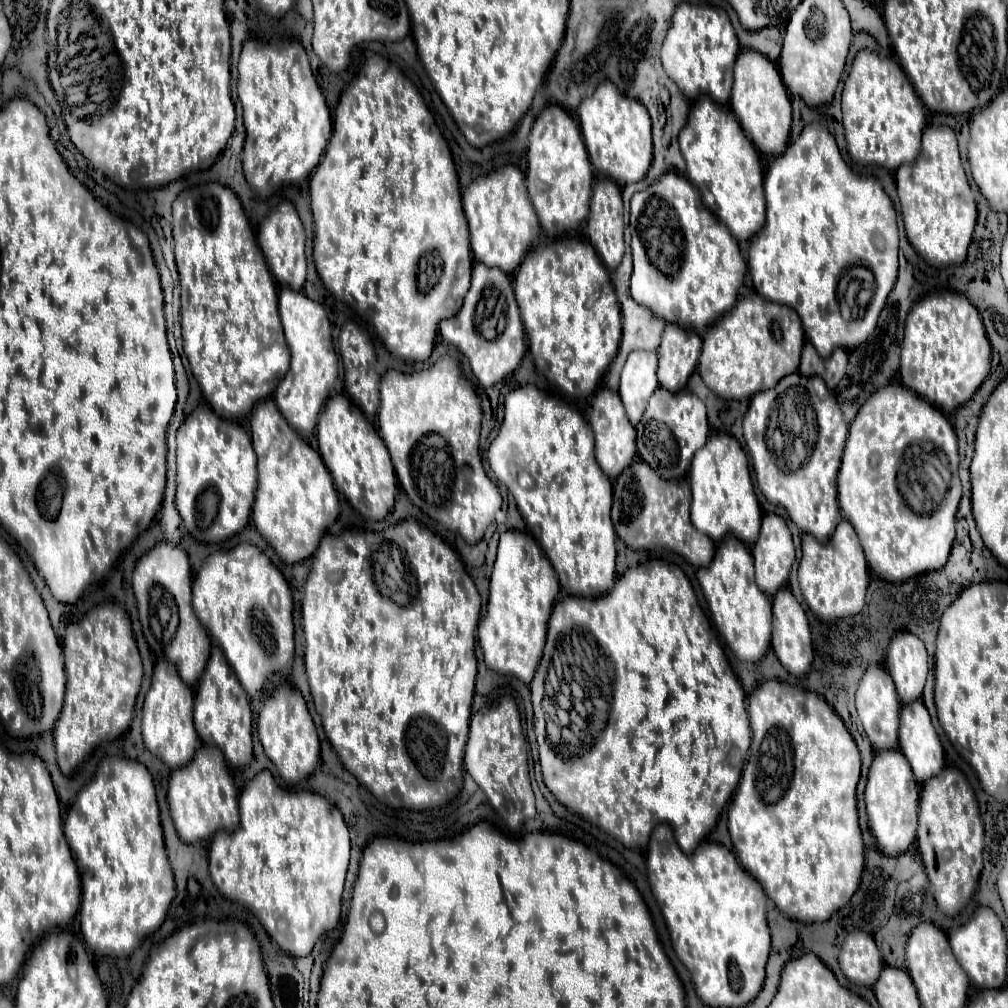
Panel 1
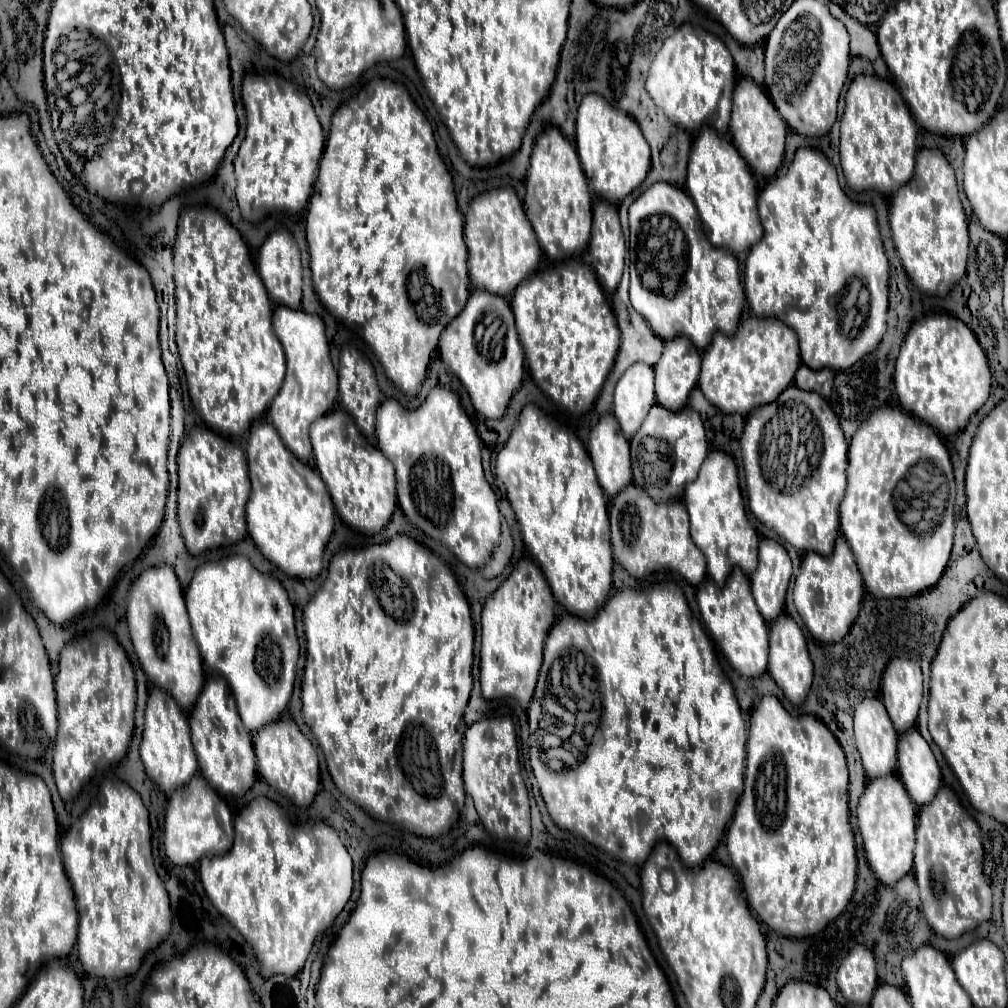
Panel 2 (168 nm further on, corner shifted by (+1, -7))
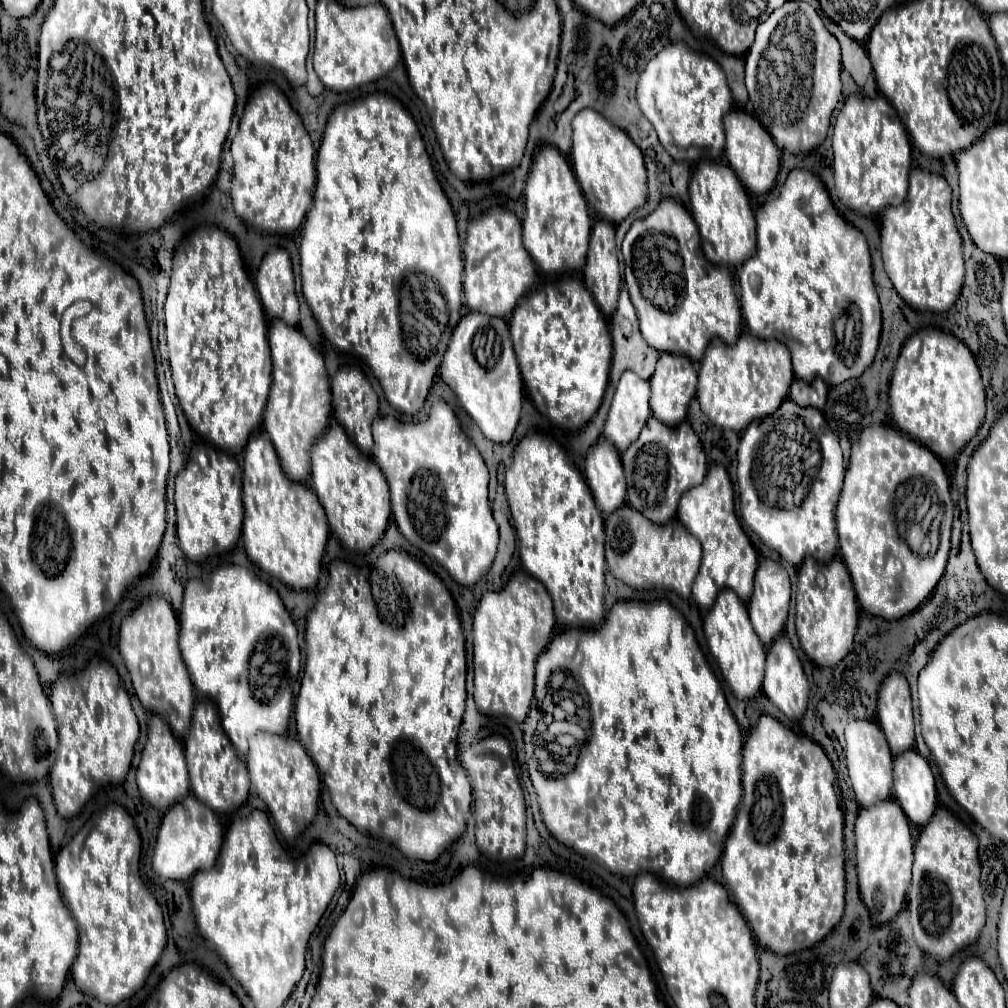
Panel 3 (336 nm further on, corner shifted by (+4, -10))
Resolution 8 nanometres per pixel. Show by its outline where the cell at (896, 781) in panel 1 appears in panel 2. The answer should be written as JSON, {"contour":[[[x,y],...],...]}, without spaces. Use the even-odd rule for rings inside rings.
{"contour":[[[878,778],[878,782],[868,782],[866,790],[858,802],[858,828],[864,838],[864,850],[870,870],[874,872],[876,880],[884,886],[894,886],[912,870],[914,858],[914,840],[916,840],[916,806],[910,802],[902,782],[894,778]]]}

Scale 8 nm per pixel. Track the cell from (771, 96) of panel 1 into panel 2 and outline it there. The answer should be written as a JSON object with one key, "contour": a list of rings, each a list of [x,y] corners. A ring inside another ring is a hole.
{"contour":[[[746,78],[740,80],[734,88],[730,132],[732,144],[736,146],[738,154],[748,162],[750,170],[754,174],[772,178],[784,158],[784,140],[788,128],[784,120],[778,116],[778,110],[772,106],[770,98],[764,94],[764,90],[760,86],[754,86],[754,82],[746,82]]]}

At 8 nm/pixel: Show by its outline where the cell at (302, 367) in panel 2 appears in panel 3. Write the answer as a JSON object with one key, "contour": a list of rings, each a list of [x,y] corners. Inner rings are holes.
{"contour":[[[283,321],[271,323],[269,345],[273,355],[273,385],[263,427],[275,445],[285,475],[293,481],[305,483],[311,473],[311,443],[325,431],[331,415],[331,387],[325,361],[299,327],[291,329],[289,325],[283,325]]]}

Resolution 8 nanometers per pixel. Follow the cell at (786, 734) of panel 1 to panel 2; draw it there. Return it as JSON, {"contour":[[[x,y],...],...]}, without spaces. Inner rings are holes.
{"contour":[[[764,696],[750,716],[744,794],[728,826],[726,850],[740,874],[750,910],[786,938],[822,932],[854,894],[856,854],[848,812],[846,758],[832,732],[814,716],[790,716],[776,696]]]}

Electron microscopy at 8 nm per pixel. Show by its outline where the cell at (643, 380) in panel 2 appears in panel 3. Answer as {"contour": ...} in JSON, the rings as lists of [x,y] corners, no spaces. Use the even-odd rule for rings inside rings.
{"contour":[[[623,373],[619,385],[617,385],[617,391],[615,391],[615,397],[611,401],[611,409],[609,409],[609,415],[607,415],[607,421],[605,421],[605,427],[603,427],[603,437],[609,439],[621,453],[639,437],[643,425],[647,423],[647,419],[651,417],[651,407],[649,407],[649,381],[643,381],[637,373]]]}

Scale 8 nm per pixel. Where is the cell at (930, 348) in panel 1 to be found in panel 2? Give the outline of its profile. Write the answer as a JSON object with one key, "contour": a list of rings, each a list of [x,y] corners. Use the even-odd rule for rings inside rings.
{"contour":[[[932,314],[914,322],[896,358],[894,386],[900,406],[932,426],[942,436],[958,434],[970,416],[986,404],[990,394],[990,368],[972,330],[950,314]]]}

